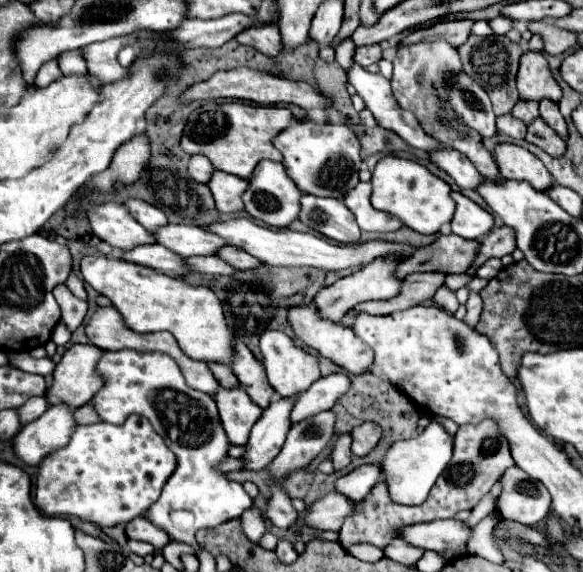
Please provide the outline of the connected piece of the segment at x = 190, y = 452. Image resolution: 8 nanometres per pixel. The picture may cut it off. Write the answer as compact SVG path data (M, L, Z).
M104 351L96 365L96 373L104 379L102 389L92 399L92 407L100 419L122 425L128 415L142 415L178 457L176 473L172 473L172 477L166 481L160 499L148 509L148 513L144 513L154 525L168 529L174 541L196 545L194 533L198 529L216 527L230 519L238 519L252 507L254 501L240 483L228 481L222 473L214 471L214 465L226 457L230 447L220 425L214 399L186 385L180 367L176 361L172 361L172 357L160 351Z

